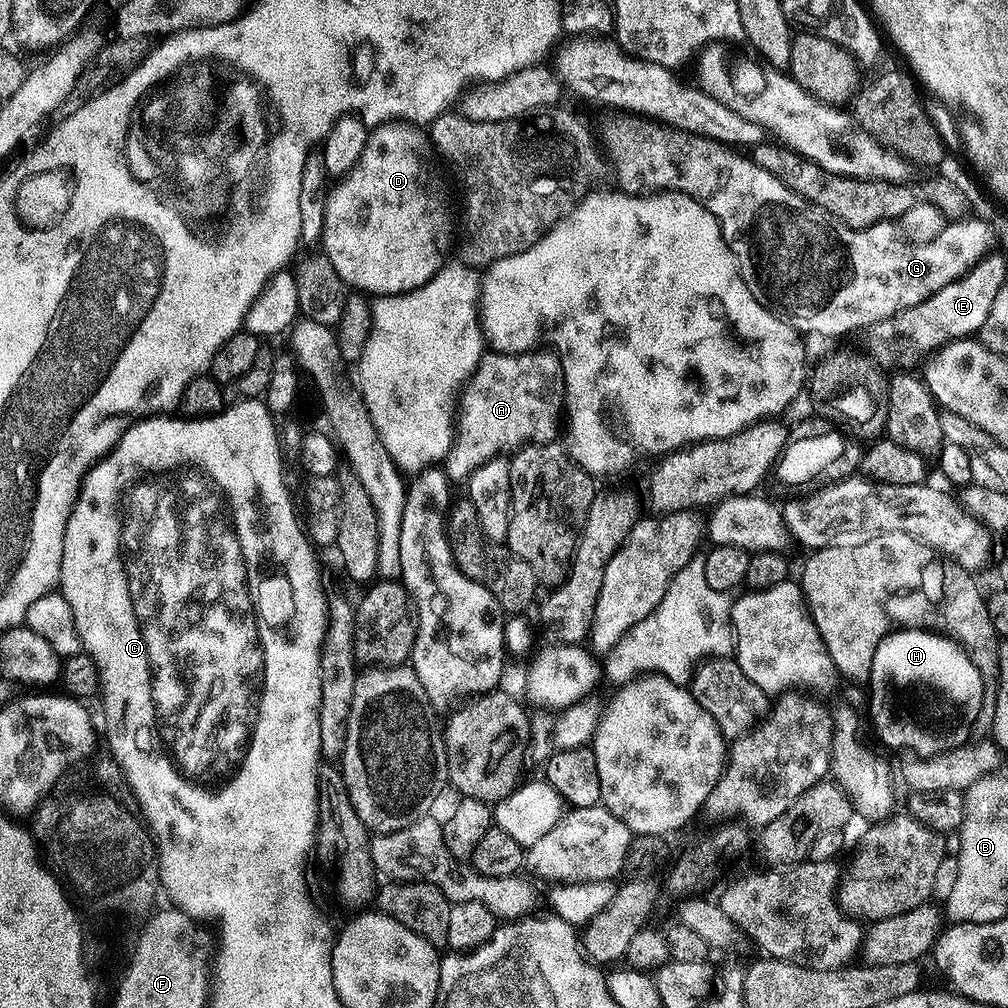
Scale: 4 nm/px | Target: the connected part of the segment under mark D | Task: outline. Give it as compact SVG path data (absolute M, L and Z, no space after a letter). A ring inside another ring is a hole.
M389 122L386 124L375 125L371 129L372 133L367 133L364 141L364 149L362 154L356 160L356 165L349 168L347 175L352 177L352 180L345 175L339 182L331 185L330 191L327 193L324 201L324 235L322 237L322 245L324 244L323 255L332 263L334 270L338 270L338 274L344 279L345 284L356 290L363 290L368 294L376 296L392 296L398 295L401 292L409 292L412 288L420 288L428 279L444 267L448 252L448 247L453 247L454 244L454 228L452 232L452 220L448 217L448 208L424 185L424 164L420 161L420 132L419 127L413 126L408 122Z

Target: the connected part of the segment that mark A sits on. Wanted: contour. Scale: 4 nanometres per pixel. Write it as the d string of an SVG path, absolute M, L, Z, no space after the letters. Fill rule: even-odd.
M538 350L538 358L526 368L530 374L520 374L520 378L506 374L492 376L490 370L492 368L484 368L484 372L477 372L478 378L470 379L470 387L461 397L456 438L446 457L449 481L467 481L475 468L506 451L504 449L515 450L529 442L552 442L557 439L556 431L559 428L561 431L564 371L555 352Z

